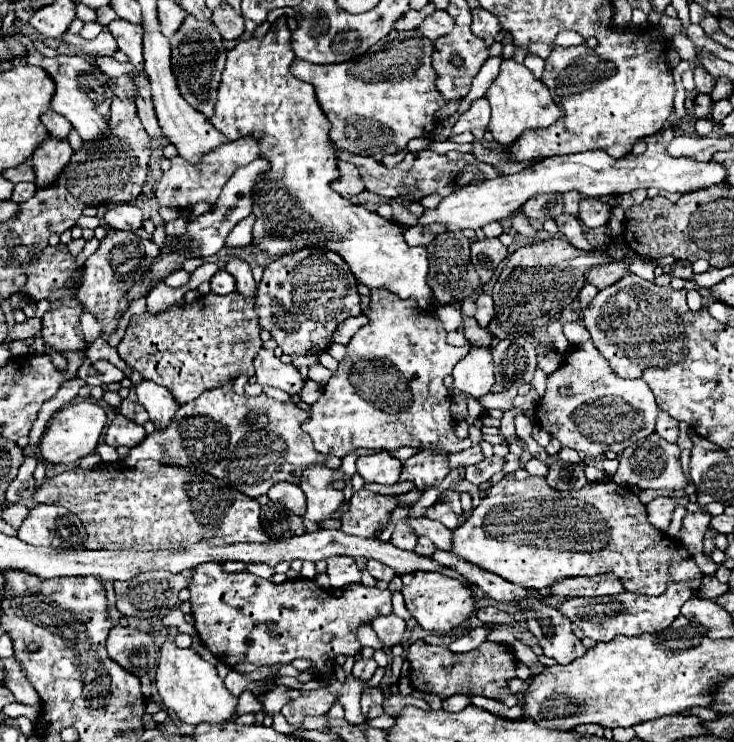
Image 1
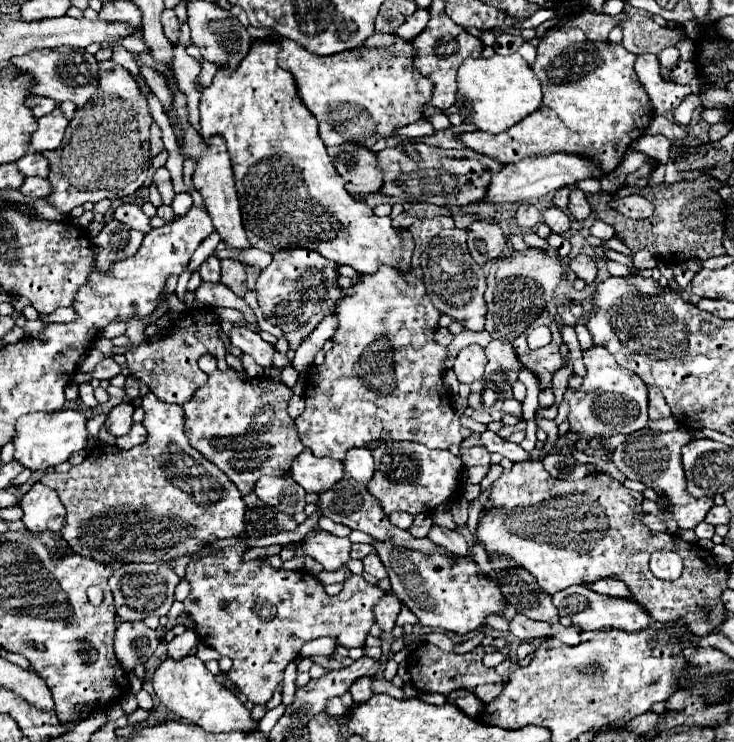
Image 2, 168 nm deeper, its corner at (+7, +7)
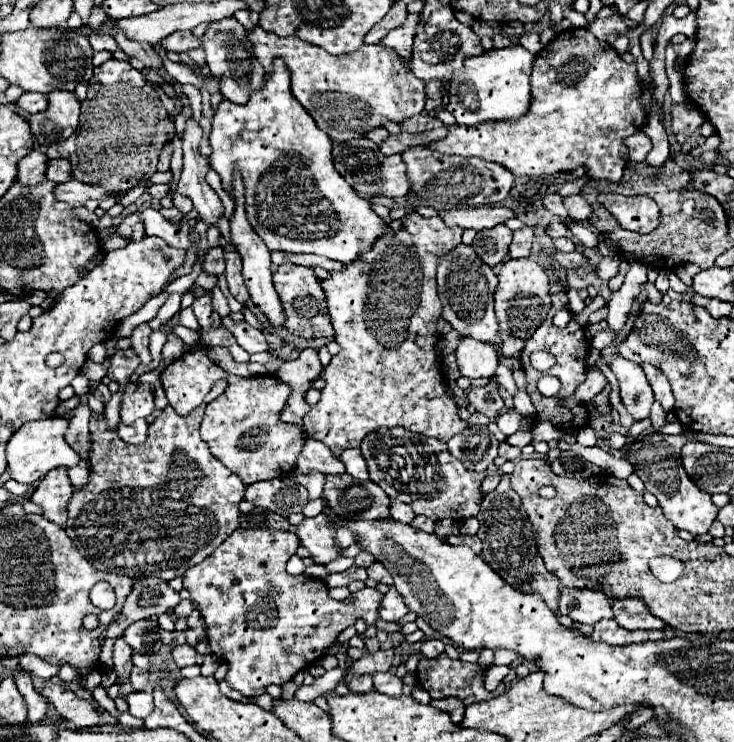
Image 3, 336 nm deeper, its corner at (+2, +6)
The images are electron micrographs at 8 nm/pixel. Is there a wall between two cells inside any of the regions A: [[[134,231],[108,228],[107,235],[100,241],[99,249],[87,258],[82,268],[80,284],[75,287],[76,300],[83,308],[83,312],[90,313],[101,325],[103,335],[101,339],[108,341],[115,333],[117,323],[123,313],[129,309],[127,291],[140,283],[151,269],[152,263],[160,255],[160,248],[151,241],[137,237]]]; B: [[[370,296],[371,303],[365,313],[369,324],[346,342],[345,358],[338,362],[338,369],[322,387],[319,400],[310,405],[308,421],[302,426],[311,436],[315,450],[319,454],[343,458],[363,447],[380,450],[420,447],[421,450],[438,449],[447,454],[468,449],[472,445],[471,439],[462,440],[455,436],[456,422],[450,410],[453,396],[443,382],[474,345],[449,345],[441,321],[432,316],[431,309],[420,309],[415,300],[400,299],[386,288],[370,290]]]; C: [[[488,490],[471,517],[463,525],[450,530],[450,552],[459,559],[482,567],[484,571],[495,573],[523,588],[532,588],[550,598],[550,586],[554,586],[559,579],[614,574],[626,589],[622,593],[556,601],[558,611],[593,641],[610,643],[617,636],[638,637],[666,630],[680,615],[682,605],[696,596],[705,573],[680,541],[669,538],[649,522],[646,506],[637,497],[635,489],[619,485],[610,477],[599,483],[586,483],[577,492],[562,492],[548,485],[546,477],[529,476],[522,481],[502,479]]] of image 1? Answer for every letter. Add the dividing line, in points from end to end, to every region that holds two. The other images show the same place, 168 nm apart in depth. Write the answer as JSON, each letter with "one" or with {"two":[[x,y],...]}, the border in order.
{"A":"one","B":"one","C":{"two":[[625,590],[657,595],[662,593],[671,582],[687,581],[695,590]]}}

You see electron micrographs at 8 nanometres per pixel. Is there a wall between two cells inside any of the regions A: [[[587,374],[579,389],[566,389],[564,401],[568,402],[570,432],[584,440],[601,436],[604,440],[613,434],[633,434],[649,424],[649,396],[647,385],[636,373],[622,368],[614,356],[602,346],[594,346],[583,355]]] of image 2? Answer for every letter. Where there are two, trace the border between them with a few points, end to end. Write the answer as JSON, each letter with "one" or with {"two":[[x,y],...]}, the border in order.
{"A":"one"}

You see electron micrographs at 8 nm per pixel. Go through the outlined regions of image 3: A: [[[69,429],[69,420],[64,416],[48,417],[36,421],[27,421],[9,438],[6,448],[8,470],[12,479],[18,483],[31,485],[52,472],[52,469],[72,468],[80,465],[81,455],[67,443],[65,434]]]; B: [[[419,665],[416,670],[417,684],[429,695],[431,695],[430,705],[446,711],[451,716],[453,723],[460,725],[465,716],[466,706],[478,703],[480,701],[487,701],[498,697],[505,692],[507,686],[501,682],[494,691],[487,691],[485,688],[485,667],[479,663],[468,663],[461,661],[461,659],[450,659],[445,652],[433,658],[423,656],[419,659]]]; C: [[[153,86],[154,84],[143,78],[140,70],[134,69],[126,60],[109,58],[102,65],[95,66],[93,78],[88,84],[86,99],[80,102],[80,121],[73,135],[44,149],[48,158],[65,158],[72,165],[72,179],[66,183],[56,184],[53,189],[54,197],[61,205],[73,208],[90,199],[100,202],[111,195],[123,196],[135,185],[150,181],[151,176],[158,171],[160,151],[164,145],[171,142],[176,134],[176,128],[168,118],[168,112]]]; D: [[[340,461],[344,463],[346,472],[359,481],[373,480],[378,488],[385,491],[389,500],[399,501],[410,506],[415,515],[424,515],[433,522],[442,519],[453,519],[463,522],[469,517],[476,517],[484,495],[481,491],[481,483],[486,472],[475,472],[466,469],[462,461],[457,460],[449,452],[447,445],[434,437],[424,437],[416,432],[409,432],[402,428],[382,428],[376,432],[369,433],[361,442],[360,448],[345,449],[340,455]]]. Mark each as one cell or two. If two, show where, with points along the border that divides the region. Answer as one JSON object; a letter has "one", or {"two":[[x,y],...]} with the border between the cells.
{"A":"one","B":{"two":[[433,700],[445,696],[457,696],[466,705]]},"C":{"two":[[72,178],[100,186],[111,194]]},"D":{"two":[[360,447],[362,456],[366,461],[370,479]]}}

